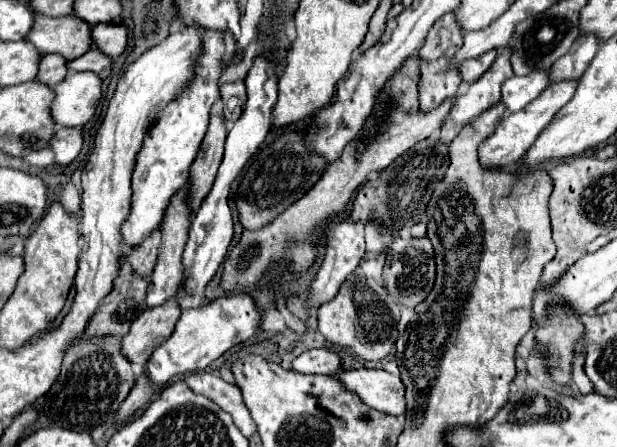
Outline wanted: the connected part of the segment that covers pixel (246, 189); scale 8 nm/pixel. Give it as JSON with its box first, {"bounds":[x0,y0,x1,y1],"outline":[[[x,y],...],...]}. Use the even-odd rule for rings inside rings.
{"bounds":[234,132,328,230],"outline":[[[286,132],[278,136],[272,144],[264,146],[250,160],[238,184],[238,190],[234,194],[238,218],[244,228],[256,230],[260,226],[266,226],[284,210],[284,206],[296,202],[300,196],[304,196],[304,192],[308,192],[318,182],[328,162],[322,156],[308,152],[302,142],[304,142],[304,134]]]}

